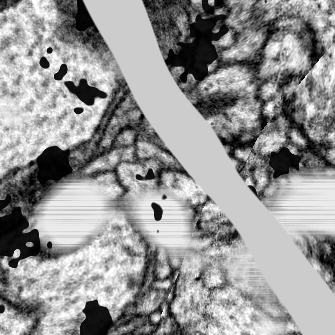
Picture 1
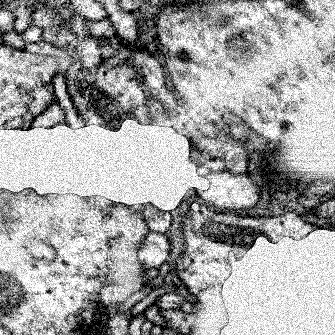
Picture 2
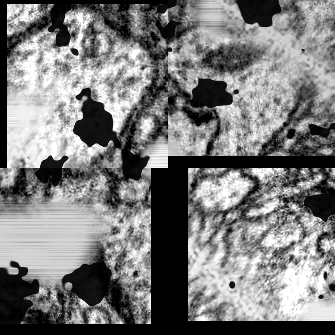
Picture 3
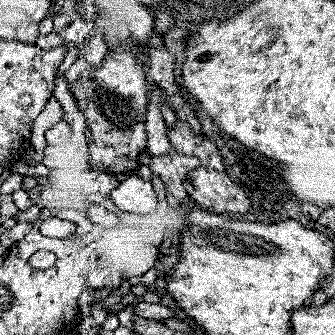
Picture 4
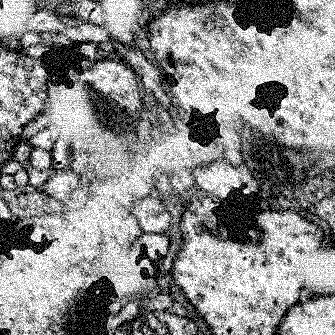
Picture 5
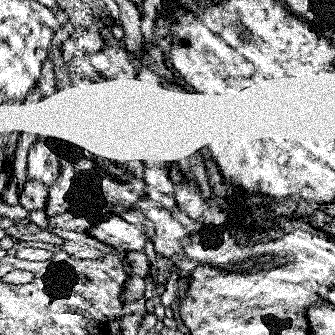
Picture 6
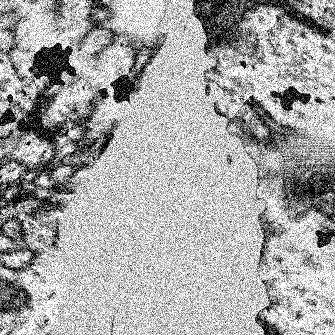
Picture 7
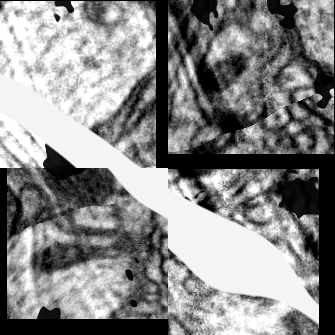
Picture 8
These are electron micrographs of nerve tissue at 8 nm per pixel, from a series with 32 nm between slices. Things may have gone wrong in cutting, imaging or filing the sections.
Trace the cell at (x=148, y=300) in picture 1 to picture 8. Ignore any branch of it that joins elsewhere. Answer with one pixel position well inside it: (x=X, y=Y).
(x=145, y=308)

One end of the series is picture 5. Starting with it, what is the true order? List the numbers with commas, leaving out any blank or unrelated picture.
5, 2, 4, 6, 8, 3, 7, 1

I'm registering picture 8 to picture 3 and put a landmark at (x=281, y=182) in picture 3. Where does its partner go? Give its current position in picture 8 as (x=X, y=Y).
(x=228, y=192)

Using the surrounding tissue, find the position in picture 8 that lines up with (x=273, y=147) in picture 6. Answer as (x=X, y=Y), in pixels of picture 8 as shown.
(x=61, y=91)

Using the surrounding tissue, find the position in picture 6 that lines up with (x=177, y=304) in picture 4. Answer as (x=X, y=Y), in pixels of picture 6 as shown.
(x=183, y=329)

